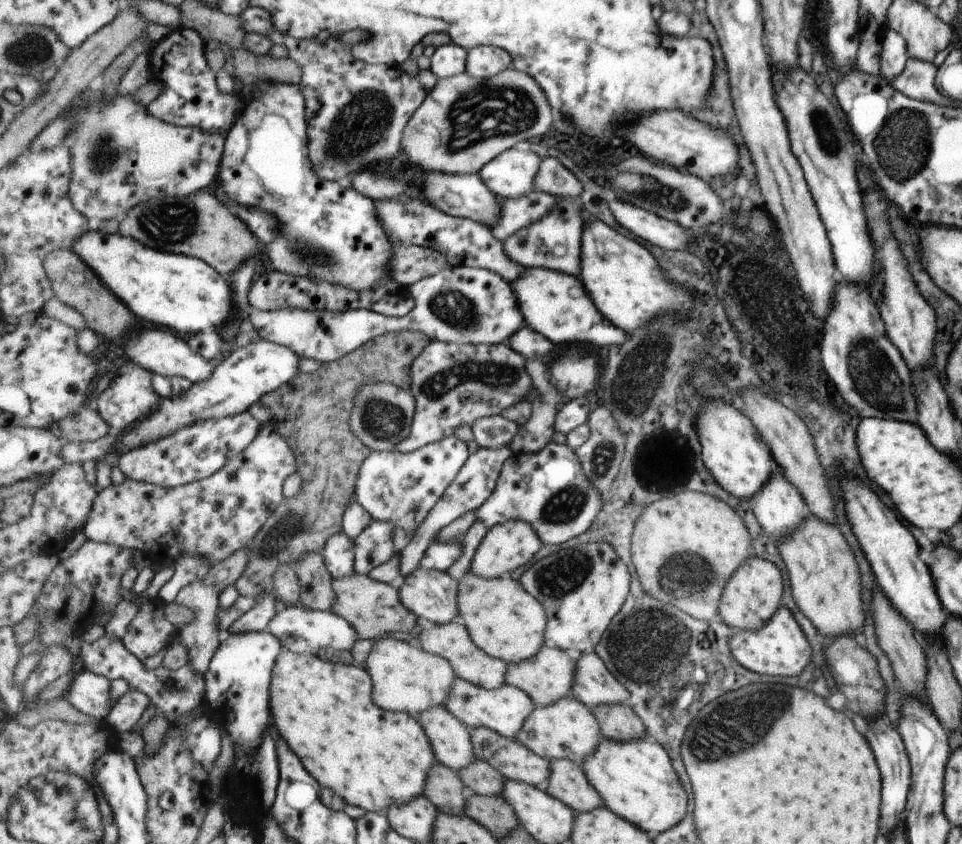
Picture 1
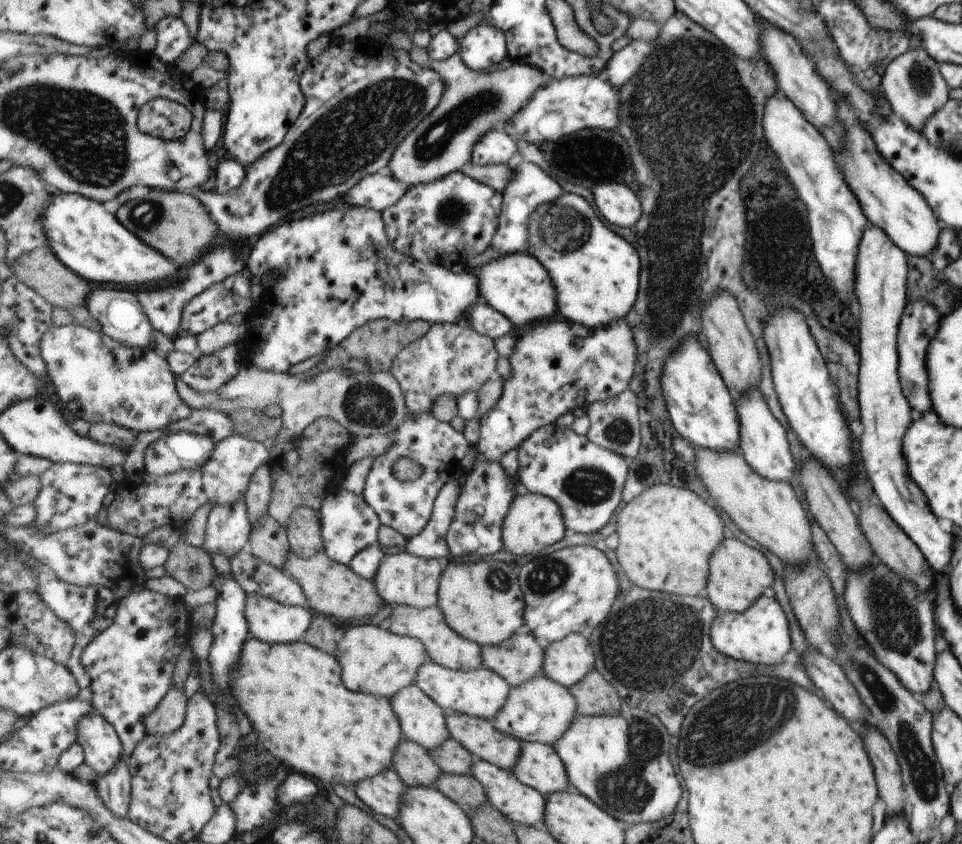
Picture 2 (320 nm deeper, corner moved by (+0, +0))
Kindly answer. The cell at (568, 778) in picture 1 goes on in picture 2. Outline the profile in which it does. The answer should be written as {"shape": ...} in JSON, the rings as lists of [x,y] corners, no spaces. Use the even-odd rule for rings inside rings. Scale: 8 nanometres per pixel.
{"shape":[[[531,741],[522,742],[522,753],[513,772],[524,781],[545,794],[571,788],[564,760],[553,745]]]}

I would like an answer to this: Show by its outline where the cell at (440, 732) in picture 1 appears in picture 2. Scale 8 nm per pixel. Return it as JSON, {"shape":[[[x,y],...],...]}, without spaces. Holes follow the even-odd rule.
{"shape":[[[415,683],[393,695],[390,703],[409,740],[431,750],[451,737],[445,710]]]}

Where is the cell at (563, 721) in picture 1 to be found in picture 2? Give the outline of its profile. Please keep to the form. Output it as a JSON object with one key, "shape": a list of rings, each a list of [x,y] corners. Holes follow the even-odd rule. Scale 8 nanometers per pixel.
{"shape":[[[544,672],[525,684],[512,687],[504,708],[497,713],[493,724],[506,735],[521,741],[531,741],[552,745],[568,731],[578,715],[576,696],[571,688],[551,680]]]}

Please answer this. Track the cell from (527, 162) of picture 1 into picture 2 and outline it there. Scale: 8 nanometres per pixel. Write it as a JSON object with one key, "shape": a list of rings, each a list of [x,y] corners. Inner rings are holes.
{"shape":[[[501,128],[487,131],[472,152],[475,165],[512,164],[518,157],[518,143]]]}

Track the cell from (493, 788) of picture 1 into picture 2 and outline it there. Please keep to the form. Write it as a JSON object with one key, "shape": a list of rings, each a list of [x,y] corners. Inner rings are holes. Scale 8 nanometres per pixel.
{"shape":[[[453,737],[429,750],[429,754],[445,772],[458,775],[469,775],[472,772],[475,755]]]}

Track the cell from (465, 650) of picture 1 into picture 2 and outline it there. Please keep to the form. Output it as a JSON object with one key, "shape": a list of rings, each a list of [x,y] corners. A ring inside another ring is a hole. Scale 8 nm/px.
{"shape":[[[437,604],[427,608],[417,608],[409,605],[401,605],[386,622],[391,632],[401,636],[410,636],[423,641],[426,646],[429,659],[445,665],[450,669],[473,670],[483,666],[482,646],[455,632],[447,624],[442,608]]]}

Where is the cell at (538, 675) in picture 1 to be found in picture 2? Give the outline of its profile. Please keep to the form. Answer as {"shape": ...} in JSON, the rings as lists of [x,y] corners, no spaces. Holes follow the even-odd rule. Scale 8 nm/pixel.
{"shape":[[[523,630],[498,645],[483,645],[483,666],[505,677],[513,687],[521,686],[543,672],[545,644]]]}

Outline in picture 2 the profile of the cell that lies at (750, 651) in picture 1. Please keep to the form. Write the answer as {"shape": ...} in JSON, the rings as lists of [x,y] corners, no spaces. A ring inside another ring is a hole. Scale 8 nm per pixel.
{"shape":[[[767,595],[760,596],[742,613],[719,612],[710,624],[709,638],[719,654],[725,654],[729,658],[745,662],[747,666],[752,665],[759,669],[779,664],[783,654],[791,646],[785,613],[773,596]]]}

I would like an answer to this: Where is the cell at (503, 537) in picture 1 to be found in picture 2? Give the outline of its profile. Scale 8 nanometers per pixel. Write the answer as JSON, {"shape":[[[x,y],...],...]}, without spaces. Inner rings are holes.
{"shape":[[[522,492],[514,501],[504,522],[505,550],[519,556],[530,554],[532,558],[544,554],[545,548],[553,546],[568,534],[561,505],[553,498],[539,494]]]}

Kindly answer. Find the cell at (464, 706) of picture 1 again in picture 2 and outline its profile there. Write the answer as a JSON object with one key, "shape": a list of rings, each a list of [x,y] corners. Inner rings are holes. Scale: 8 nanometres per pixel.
{"shape":[[[431,659],[422,664],[416,685],[440,704],[445,712],[465,713],[492,722],[501,708],[504,708],[513,687],[505,677],[498,675],[492,668],[481,666],[470,671],[450,669]]]}

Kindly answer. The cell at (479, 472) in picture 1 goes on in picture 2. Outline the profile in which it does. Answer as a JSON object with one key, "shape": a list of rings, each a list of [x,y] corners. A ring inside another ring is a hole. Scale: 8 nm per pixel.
{"shape":[[[563,318],[549,320],[522,328],[516,333],[514,353],[510,356],[510,377],[504,381],[504,393],[497,406],[481,421],[481,438],[477,444],[477,457],[500,461],[507,451],[519,448],[534,432],[550,425],[563,414],[587,410],[593,403],[609,401],[630,388],[638,363],[636,332],[627,318],[614,320],[604,327],[589,328]]]}

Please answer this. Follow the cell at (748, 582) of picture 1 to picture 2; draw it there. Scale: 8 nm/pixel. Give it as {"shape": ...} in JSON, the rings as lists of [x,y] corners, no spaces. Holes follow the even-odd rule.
{"shape":[[[732,536],[725,537],[725,544],[713,552],[709,561],[709,584],[705,584],[705,598],[719,612],[742,613],[759,598],[759,594],[771,584],[773,572],[763,554]]]}

